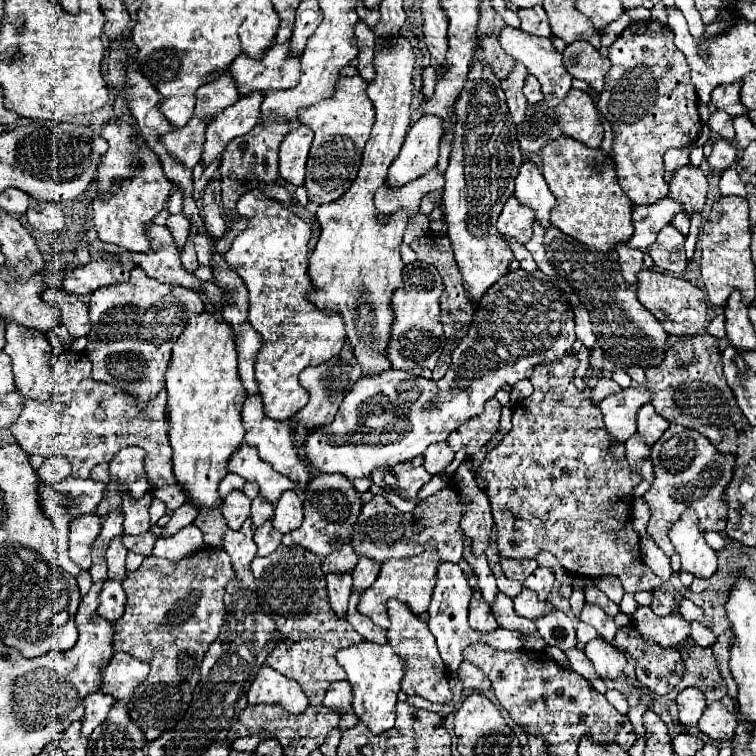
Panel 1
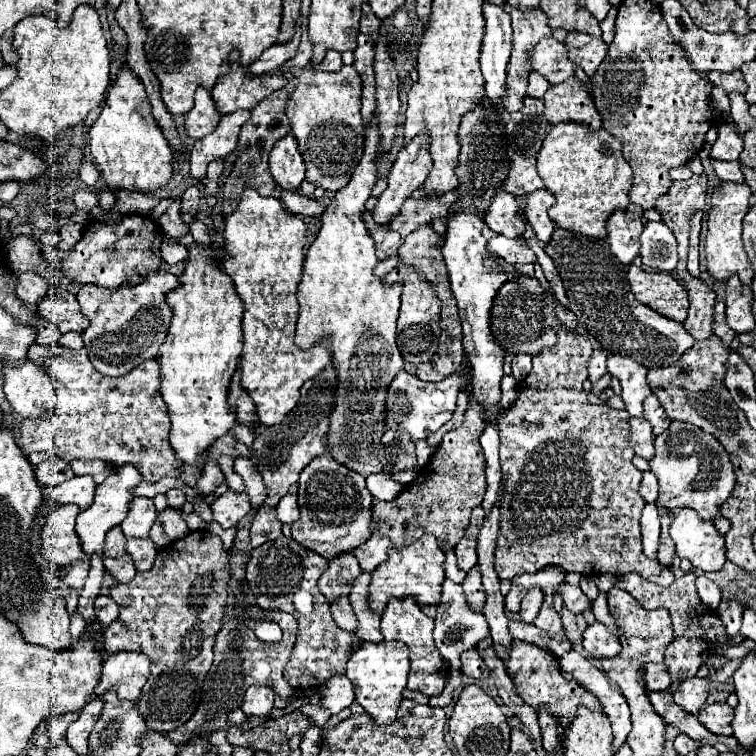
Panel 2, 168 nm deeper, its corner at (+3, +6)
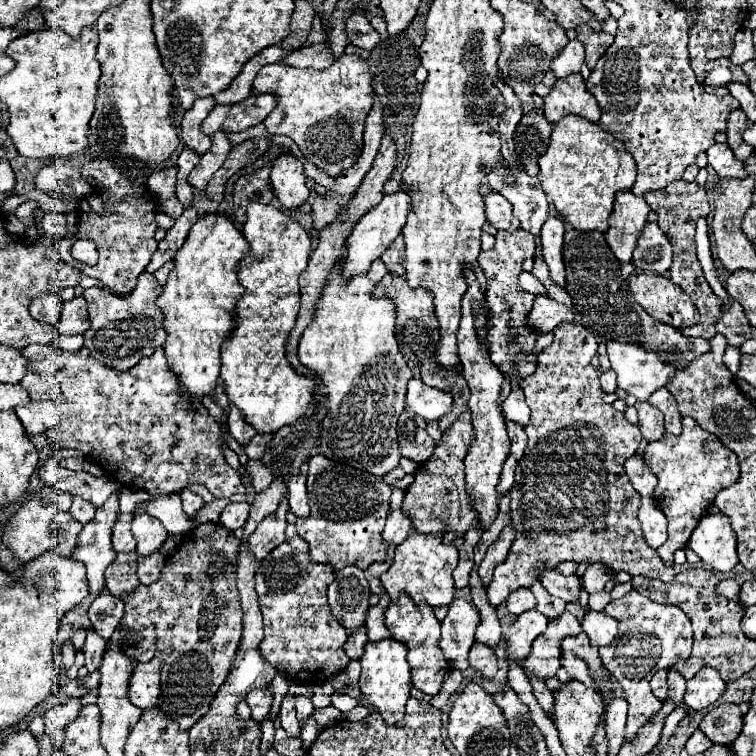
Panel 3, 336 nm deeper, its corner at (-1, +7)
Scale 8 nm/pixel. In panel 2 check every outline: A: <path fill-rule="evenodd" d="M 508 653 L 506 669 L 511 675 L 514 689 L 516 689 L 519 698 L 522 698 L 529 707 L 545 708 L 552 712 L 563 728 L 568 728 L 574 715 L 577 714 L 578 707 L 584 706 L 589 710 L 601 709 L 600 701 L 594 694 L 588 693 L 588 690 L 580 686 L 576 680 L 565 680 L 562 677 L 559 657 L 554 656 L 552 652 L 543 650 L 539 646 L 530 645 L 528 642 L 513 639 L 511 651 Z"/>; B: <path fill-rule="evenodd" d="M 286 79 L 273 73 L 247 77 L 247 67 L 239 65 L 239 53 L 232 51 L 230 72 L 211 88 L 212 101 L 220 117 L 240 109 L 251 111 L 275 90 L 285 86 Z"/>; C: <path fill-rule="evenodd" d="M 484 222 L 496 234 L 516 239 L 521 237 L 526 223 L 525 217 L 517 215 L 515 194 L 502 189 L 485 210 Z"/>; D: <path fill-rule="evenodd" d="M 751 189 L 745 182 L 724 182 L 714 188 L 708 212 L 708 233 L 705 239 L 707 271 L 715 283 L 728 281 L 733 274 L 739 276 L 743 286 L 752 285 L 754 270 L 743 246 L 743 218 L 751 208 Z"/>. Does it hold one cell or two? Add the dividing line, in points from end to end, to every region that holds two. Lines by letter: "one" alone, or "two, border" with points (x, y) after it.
A: one
B: one
C: one
D: one

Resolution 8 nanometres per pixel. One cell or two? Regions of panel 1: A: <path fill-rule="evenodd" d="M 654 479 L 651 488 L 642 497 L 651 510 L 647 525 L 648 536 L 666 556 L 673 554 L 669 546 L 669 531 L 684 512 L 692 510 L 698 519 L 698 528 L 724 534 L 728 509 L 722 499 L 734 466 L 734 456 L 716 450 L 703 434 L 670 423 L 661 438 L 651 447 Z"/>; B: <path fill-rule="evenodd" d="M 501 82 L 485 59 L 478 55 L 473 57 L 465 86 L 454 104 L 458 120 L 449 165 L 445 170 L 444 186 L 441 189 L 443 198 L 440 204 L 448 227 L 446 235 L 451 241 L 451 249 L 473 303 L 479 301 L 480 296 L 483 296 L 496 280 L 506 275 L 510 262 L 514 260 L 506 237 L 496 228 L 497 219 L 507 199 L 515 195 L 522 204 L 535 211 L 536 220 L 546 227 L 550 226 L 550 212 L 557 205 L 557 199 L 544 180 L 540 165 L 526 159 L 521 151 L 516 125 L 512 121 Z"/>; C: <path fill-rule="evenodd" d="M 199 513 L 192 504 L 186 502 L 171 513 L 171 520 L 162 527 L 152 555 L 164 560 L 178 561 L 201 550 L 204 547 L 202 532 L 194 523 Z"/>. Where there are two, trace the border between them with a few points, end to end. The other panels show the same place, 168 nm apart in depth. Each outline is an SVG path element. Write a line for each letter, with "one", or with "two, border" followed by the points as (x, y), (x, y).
A: one
B: two, border (525, 158), (513, 180), (514, 194)
C: two, border (193, 523), (184, 525), (172, 535), (160, 536)

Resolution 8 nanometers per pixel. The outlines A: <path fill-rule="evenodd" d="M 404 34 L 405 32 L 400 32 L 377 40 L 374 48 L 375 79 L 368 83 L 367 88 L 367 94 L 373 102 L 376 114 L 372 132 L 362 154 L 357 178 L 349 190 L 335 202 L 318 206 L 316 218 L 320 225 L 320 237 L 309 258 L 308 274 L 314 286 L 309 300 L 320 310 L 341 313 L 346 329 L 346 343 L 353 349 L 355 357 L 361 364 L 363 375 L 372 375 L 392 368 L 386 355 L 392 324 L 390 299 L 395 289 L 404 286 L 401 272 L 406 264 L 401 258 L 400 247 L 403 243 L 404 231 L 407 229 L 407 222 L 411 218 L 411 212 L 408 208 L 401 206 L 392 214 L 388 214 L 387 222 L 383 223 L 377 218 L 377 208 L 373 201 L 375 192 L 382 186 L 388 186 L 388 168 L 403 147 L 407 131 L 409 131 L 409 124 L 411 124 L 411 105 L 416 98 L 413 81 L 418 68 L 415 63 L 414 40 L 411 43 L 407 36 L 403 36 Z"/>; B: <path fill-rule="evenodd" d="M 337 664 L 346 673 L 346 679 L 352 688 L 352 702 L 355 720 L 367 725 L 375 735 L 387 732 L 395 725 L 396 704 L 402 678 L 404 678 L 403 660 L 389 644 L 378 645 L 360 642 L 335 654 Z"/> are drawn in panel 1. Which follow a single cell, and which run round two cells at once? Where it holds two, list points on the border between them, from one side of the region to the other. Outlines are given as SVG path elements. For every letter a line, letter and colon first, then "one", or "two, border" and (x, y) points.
A: one
B: one

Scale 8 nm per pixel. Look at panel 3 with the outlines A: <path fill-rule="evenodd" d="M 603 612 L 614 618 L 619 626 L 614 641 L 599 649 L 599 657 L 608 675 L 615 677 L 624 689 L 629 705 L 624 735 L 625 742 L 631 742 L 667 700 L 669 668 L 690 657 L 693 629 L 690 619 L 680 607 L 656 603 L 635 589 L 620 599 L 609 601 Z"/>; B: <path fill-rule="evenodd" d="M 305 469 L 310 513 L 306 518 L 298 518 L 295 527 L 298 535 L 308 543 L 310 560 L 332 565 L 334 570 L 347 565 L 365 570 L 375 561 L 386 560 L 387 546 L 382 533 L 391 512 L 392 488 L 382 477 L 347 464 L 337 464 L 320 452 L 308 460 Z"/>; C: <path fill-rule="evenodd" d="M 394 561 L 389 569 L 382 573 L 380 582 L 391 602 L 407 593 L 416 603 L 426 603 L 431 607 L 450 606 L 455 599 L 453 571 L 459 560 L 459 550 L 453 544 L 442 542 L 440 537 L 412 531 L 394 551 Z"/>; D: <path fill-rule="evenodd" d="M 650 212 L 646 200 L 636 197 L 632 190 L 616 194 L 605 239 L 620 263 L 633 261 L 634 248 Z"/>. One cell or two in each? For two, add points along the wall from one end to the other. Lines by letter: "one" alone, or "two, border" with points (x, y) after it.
A: two, border (668, 669), (661, 668), (649, 680), (651, 691), (663, 701)
B: one
C: one
D: one

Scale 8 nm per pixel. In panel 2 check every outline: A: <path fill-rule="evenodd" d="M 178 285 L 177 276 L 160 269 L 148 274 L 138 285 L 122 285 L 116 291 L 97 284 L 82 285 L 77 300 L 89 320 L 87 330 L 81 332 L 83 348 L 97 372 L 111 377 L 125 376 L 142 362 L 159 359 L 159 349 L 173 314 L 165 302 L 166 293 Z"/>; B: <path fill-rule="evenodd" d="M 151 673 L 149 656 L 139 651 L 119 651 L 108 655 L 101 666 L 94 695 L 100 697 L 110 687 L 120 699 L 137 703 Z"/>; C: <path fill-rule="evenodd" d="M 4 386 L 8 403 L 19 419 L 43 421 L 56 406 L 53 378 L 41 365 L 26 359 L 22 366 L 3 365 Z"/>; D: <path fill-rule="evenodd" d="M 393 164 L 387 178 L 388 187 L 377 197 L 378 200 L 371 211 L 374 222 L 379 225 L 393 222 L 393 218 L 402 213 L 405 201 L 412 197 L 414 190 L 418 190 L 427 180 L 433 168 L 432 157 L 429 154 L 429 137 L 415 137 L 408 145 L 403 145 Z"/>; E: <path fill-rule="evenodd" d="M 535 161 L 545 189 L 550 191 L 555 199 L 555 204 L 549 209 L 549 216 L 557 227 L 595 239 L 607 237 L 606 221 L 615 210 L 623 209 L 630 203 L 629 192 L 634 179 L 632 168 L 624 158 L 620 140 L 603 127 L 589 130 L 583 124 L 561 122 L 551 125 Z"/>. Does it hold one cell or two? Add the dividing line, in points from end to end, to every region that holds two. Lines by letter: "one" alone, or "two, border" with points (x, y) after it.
A: one
B: one
C: one
D: one
E: one

